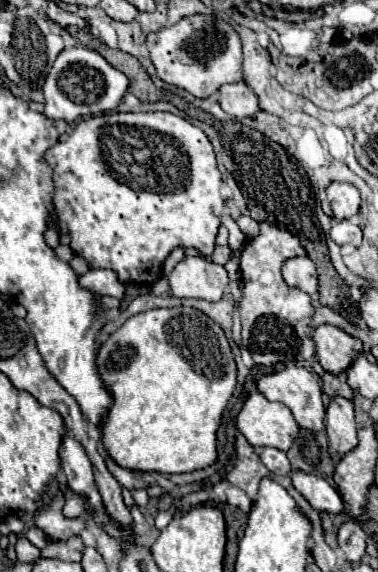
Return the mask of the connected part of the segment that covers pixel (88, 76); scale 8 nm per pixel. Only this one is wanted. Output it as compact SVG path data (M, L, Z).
M73 47L61 51L55 59L47 79L45 79L45 115L53 121L73 123L77 117L83 115L101 115L105 111L113 111L121 97L127 93L129 79L113 69L97 51L87 47Z

